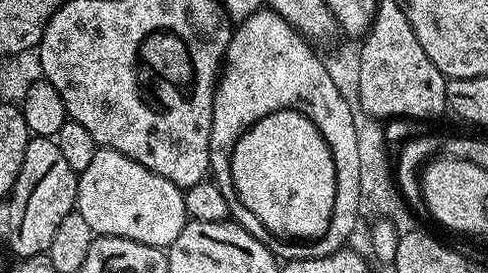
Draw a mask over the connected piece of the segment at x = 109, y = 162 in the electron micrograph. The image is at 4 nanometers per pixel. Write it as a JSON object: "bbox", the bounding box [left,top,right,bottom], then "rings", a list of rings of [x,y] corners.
{"bbox":[75,147,187,247],"rings":[[[104,147],[98,148],[95,159],[91,159],[91,167],[87,167],[87,171],[78,176],[75,209],[83,215],[83,219],[87,219],[87,227],[91,227],[94,234],[102,237],[122,237],[158,247],[172,245],[187,223],[185,195],[178,185],[163,179],[158,173],[152,173],[127,155]]]}

